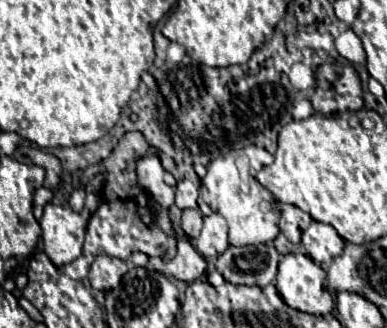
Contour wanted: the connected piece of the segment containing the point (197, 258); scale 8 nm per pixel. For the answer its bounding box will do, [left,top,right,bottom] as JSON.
[147,239,207,283]

